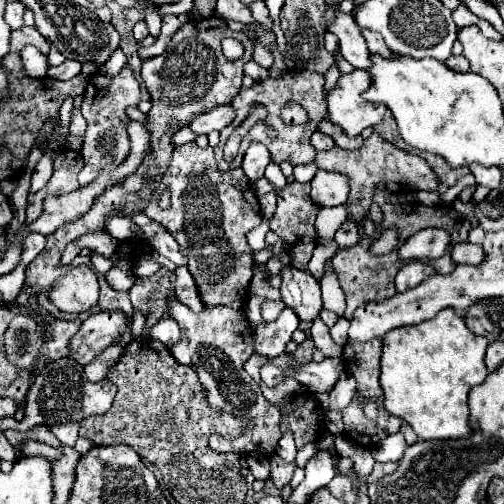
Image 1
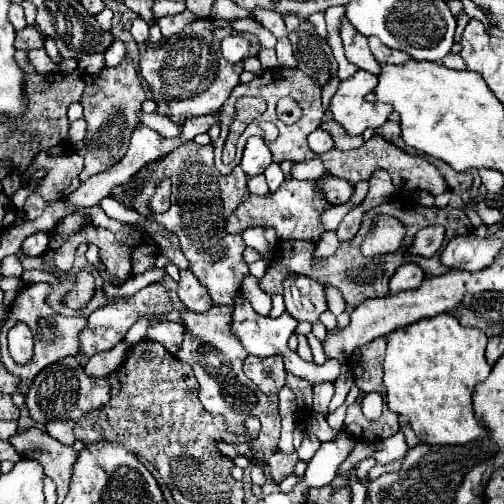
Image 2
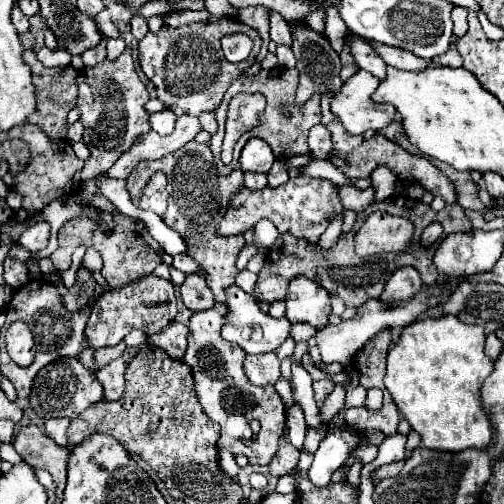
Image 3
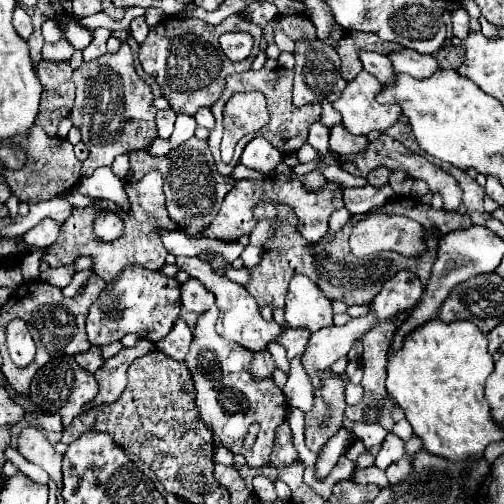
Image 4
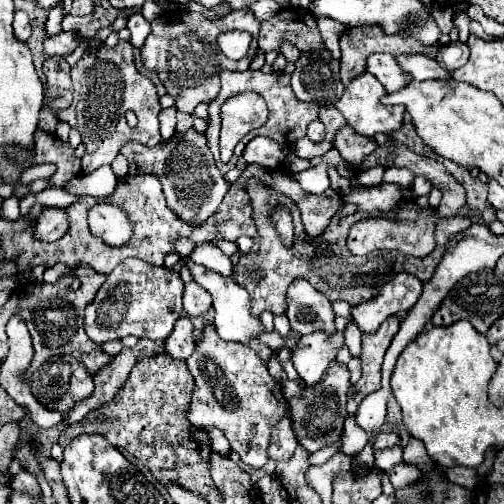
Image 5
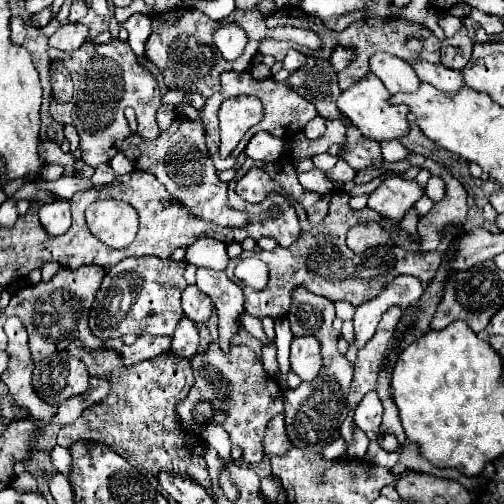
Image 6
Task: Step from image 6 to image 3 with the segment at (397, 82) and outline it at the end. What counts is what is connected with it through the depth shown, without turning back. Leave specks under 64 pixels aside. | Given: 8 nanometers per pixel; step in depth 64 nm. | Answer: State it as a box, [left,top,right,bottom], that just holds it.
[352,38,386,80]

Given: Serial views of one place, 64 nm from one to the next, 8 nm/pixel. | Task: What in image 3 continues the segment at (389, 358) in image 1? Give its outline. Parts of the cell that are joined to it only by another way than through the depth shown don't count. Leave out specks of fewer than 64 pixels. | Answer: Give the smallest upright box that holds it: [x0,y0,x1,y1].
[384,316,494,454]

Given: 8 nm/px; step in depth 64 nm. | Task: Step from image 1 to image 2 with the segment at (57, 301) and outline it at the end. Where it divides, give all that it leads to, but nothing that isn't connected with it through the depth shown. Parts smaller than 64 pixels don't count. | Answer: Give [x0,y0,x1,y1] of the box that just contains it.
[64,270,94,310]

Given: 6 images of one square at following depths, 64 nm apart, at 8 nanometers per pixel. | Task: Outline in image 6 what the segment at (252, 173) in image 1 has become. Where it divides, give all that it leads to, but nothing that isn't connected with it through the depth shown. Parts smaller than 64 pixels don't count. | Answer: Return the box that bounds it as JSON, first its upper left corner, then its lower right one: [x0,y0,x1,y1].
[246,132,284,162]

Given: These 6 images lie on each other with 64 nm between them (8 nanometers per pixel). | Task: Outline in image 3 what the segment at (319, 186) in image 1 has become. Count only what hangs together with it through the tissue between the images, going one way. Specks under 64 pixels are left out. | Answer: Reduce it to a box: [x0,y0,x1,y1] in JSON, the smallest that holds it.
[340,186,376,212]

